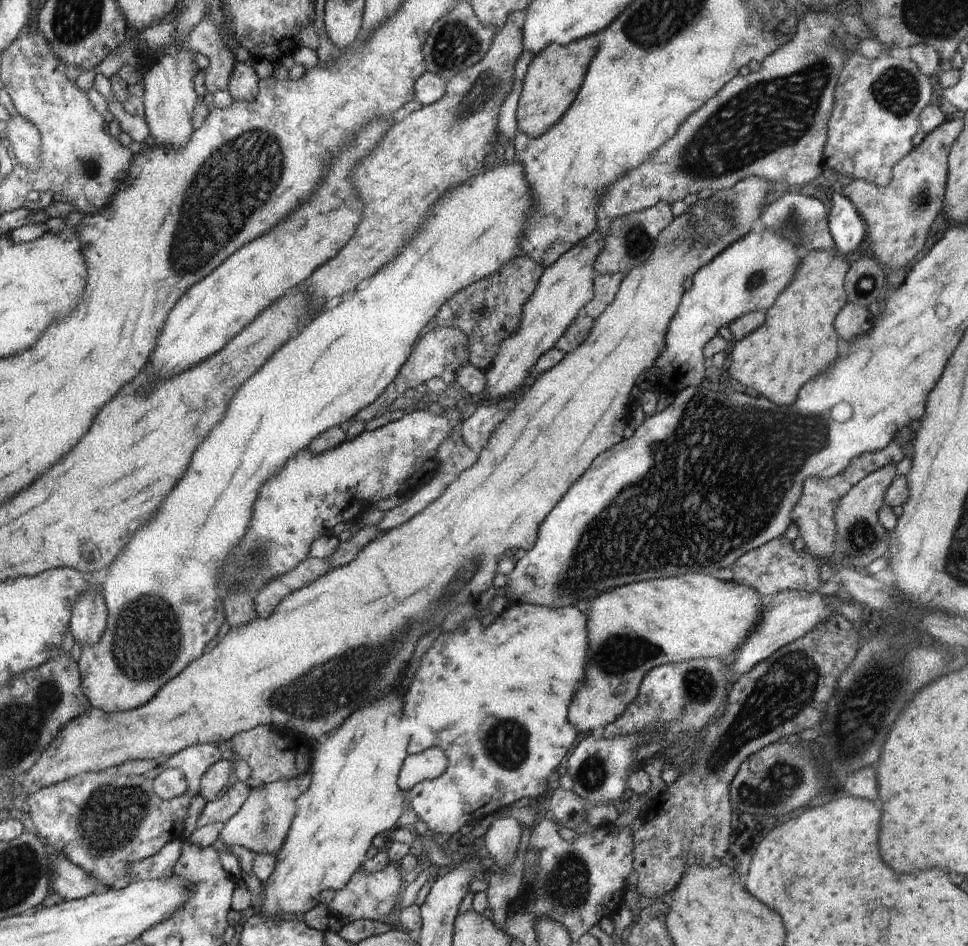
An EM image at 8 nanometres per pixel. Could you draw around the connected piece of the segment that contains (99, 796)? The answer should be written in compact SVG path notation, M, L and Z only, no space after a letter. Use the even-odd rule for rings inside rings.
M196 744L178 752L172 758L166 759L154 770L141 774L140 776L114 776L99 773L86 773L74 778L53 784L48 788L42 788L40 792L28 796L30 805L30 818L39 836L46 839L58 852L64 855L74 866L82 868L88 876L92 876L98 884L106 889L122 889L128 885L126 872L128 864L142 862L158 854L168 842L181 838L184 832L183 820L186 820L190 800L199 794L201 778L210 765L221 759L220 751L215 744ZM166 769L180 769L184 774L188 790L182 796L174 797L172 800L162 800L153 789L153 780Z

